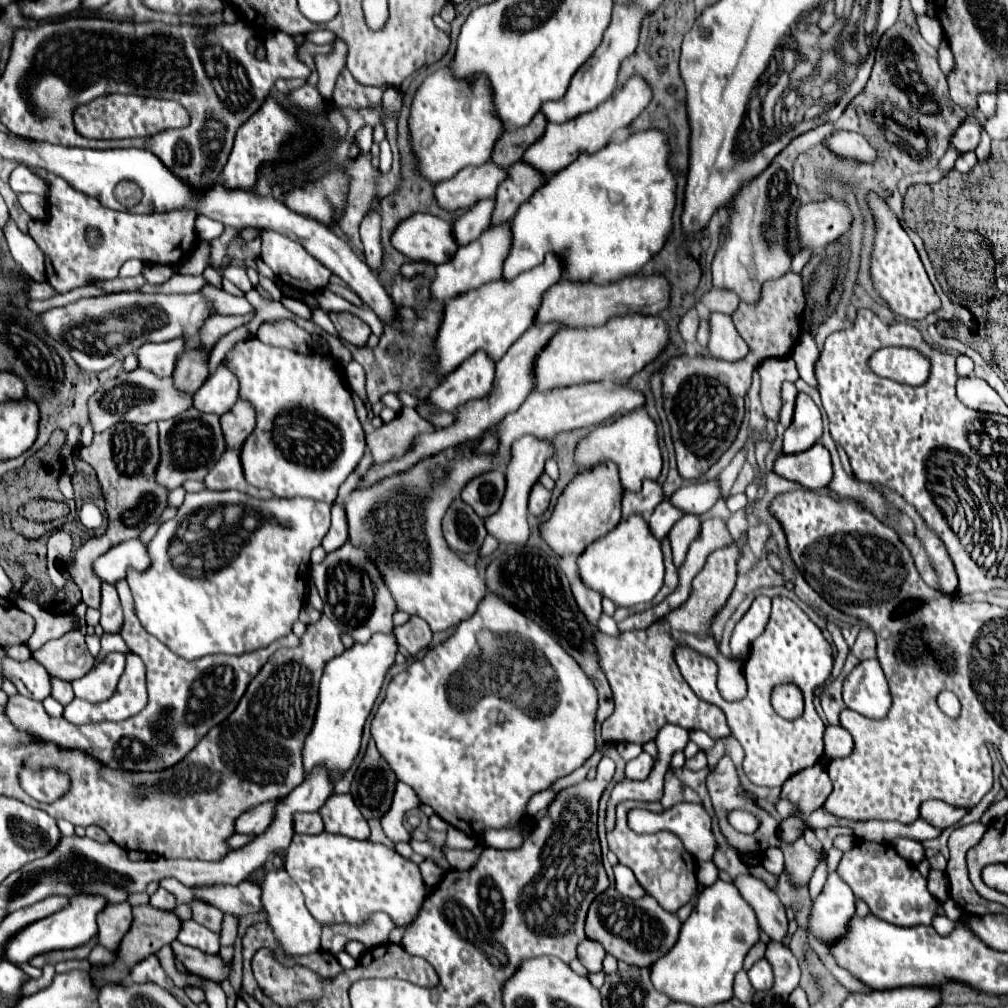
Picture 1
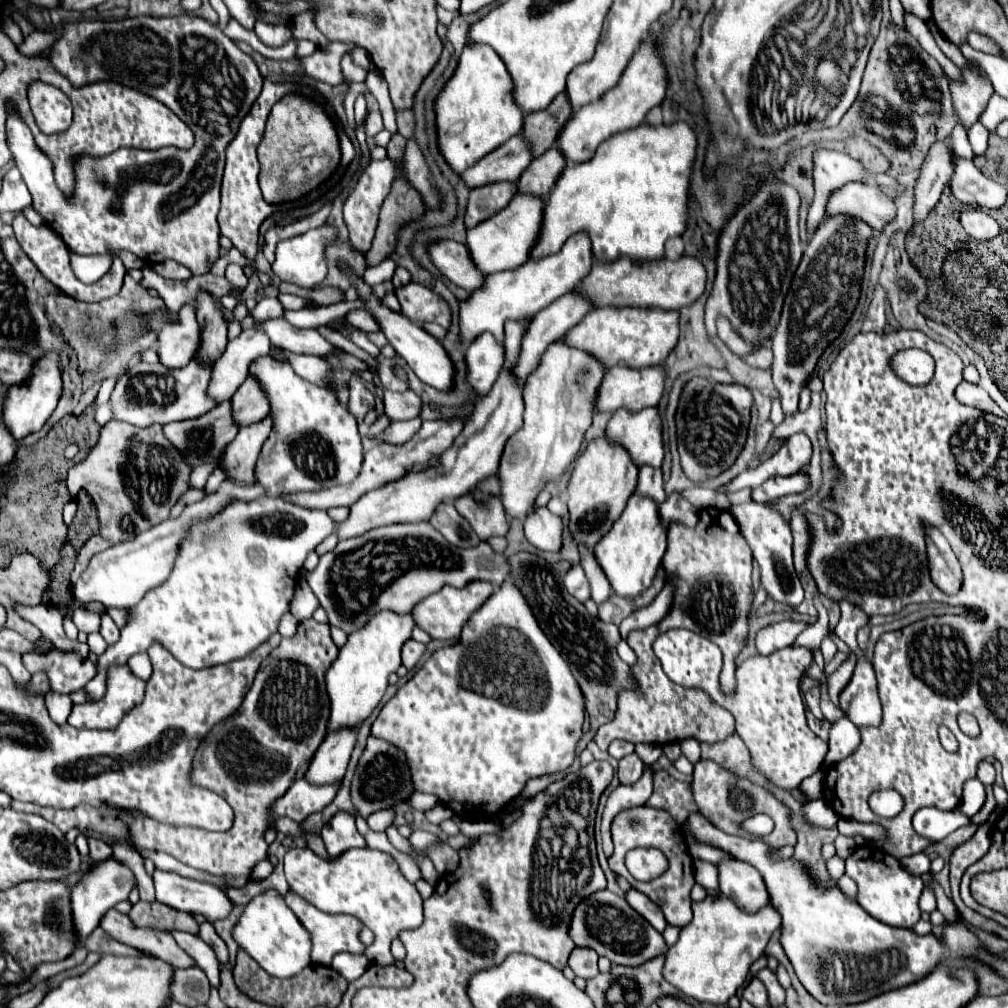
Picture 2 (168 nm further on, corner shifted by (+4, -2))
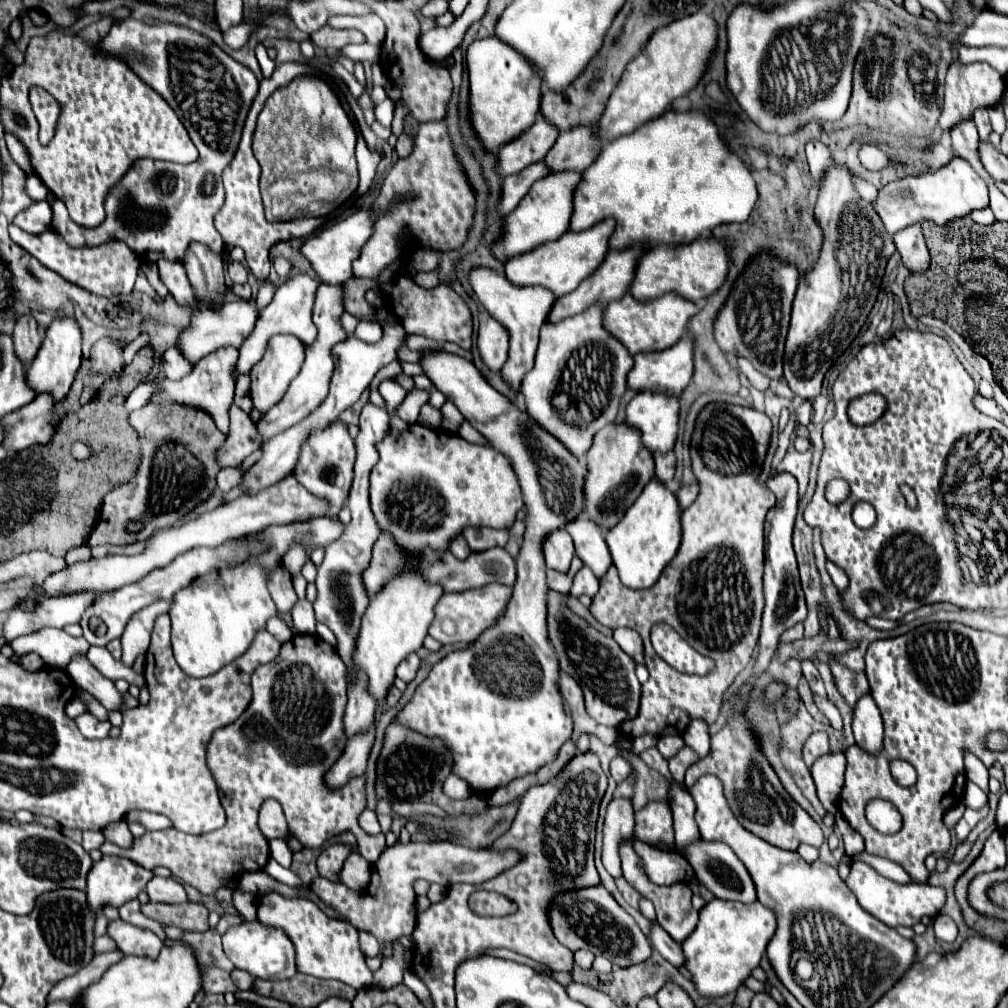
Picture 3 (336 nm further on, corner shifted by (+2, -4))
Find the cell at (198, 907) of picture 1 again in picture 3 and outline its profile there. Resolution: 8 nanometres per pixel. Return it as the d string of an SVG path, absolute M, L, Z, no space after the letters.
M231 972L231 980L233 980L235 986L241 988L241 990L249 990L249 988L253 986L253 976L249 976L247 972L245 972L245 974L243 974L243 972L239 972L239 974Z

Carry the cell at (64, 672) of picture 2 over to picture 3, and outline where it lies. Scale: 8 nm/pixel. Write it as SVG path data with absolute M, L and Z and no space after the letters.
M29 652L29 654L21 656L21 664L23 664L29 672L35 672L35 670L41 670L41 668L43 668L43 660L41 660L41 656L35 654L35 652Z

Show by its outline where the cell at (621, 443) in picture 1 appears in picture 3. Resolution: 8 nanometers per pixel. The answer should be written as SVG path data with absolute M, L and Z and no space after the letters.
M639 392L625 410L625 422L639 430L649 452L673 450L677 438L679 398L655 392Z

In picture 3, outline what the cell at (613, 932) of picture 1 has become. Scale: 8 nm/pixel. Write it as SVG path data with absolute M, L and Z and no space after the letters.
M603 886L559 894L551 904L549 920L553 924L555 938L569 950L591 950L595 956L605 956L621 968L641 964L653 952L649 938L641 932L633 916L623 906L619 906Z

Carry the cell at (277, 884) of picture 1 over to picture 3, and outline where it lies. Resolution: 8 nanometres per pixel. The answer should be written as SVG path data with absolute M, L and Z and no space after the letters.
M259 920L231 926L223 936L223 950L227 958L235 964L235 968L247 970L255 978L289 980L297 974L297 954L295 954L295 948L289 936L285 936L281 928L269 928L261 924Z

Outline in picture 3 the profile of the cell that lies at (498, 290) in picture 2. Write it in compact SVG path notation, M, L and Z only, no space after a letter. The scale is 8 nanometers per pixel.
M613 218L603 220L583 232L565 232L559 240L543 244L523 256L515 256L505 264L505 278L515 286L543 286L561 298L573 292L587 276L591 276L607 254L607 240L615 228Z

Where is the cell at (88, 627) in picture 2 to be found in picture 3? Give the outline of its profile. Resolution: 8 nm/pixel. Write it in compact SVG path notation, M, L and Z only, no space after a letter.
M229 540L229 544L223 544L221 548L195 548L193 552L183 552L181 556L177 556L177 560L173 560L173 564L167 564L165 568L155 568L153 572L149 572L149 576L145 576L145 580L139 580L137 584L129 584L125 588L119 588L117 592L101 596L91 608L87 608L79 622L83 628L85 640L93 646L105 646L107 642L111 642L113 638L119 638L123 634L125 624L131 618L131 614L153 604L153 600L171 600L173 594L177 590L185 588L191 580L207 574L211 570L235 566L235 564L243 562L249 552L257 552L259 548L263 548L263 546L261 544L241 544L237 540Z

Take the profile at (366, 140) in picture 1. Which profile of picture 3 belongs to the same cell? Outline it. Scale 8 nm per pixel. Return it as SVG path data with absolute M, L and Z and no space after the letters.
M391 100L381 102L381 104L375 108L375 116L377 116L377 120L381 122L381 126L389 128L389 126L391 126L391 120L393 120L393 104L391 104Z

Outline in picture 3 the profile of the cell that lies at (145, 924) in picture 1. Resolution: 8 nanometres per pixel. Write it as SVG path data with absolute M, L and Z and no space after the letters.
M149 902L141 906L141 912L147 918L153 918L165 926L177 926L187 932L205 932L209 930L207 924L207 910L201 904L155 904Z

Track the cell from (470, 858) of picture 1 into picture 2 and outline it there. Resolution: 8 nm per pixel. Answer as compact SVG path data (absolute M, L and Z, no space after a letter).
M415 830L411 836L409 836L409 842L411 846L415 846L417 850L425 850L427 846L439 842L439 838L435 834L429 834L429 832L423 832L423 830Z

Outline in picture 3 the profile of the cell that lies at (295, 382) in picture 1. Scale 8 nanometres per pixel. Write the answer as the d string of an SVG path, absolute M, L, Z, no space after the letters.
M333 422L323 430L311 432L307 440L303 440L293 474L297 476L297 482L303 484L311 494L331 500L333 508L327 516L337 518L339 510L343 508L349 496L349 488L353 482L353 464L355 464L355 442L349 436L349 430L343 422Z

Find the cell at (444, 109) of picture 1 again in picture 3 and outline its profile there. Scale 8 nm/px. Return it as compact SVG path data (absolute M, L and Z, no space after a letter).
M489 36L475 40L467 48L469 70L469 120L475 138L485 150L497 150L505 142L515 140L529 128L539 112L541 82L527 60L499 38Z

